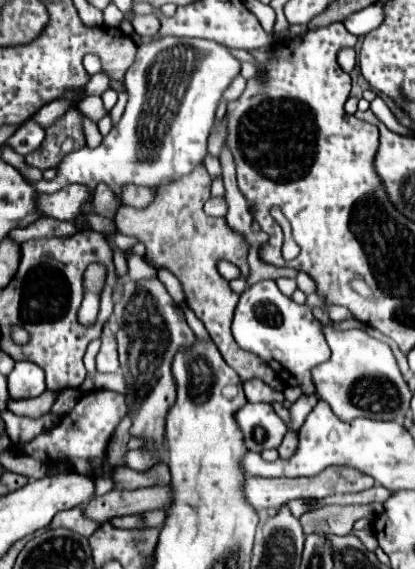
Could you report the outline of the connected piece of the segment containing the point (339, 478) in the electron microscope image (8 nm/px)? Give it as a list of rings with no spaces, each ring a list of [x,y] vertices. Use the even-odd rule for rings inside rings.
[[[332,467],[326,469],[324,473],[316,477],[296,477],[296,479],[264,479],[264,477],[248,477],[244,483],[244,491],[248,497],[248,503],[256,509],[272,509],[272,507],[282,507],[284,503],[292,499],[324,499],[334,493],[358,493],[368,487],[372,487],[374,481],[372,477],[366,477],[364,473],[348,467]]]

